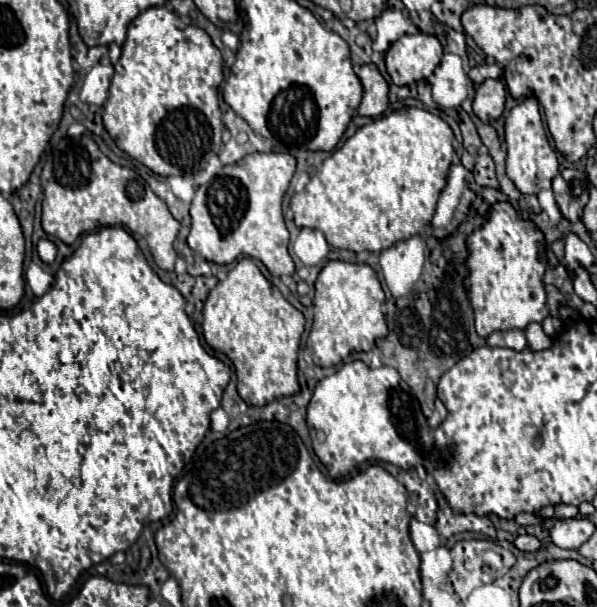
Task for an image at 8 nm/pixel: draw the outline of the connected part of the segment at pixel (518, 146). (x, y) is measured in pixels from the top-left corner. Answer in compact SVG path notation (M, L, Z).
M528 97L522 103L518 103L508 113L504 129L506 129L504 143L506 143L506 151L508 151L508 155L506 155L508 177L514 181L514 185L522 193L532 195L532 193L540 193L542 189L548 189L552 185L552 179L558 175L558 159L556 159L554 149L550 147L550 143L546 139L536 99Z

